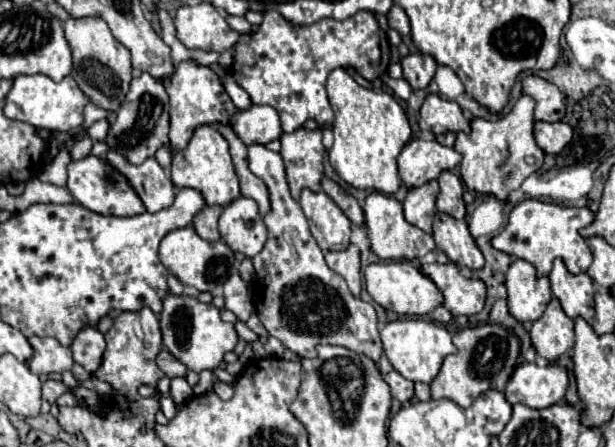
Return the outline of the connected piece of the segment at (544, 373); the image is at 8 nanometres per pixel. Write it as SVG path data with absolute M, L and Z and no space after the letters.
M522 363L514 369L504 393L512 405L524 403L532 409L544 409L562 401L566 389L566 367L556 363L548 363L544 367L536 363Z

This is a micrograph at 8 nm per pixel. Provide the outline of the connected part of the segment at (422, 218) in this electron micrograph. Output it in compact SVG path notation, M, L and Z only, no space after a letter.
M428 181L420 187L408 189L404 199L404 217L410 225L432 233L432 219L436 213L434 201L438 195L438 181Z

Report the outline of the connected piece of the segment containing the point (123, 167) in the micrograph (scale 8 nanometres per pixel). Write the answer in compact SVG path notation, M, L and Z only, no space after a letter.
M108 151L106 153L108 165L118 169L132 185L132 189L138 193L142 203L146 205L148 213L156 213L160 209L166 209L174 201L174 185L158 165L154 157L146 159L142 165L130 165L120 157L118 153Z

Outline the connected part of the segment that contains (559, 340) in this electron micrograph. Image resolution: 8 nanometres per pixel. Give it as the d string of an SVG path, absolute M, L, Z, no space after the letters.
M552 299L544 315L530 329L534 349L548 361L556 361L574 345L574 321L564 313L558 299Z

